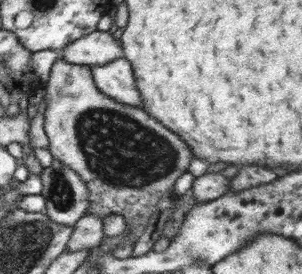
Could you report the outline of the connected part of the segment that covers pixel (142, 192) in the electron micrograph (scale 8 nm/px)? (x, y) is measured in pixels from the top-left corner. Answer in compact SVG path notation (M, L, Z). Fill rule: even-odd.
M60 58L53 64L53 68L49 71L48 82L43 86L43 89L47 93L45 94L45 101L47 102L44 112L44 130L49 140L48 149L53 159L59 160L63 166L69 166L71 170L75 171L83 179L83 182L86 182L87 188L89 189L90 205L85 215L95 215L103 220L106 216L109 216L109 214L121 214L121 216L124 216L127 226L131 228L131 233L129 233L128 237L136 242L143 234L145 228L147 228L149 217L157 210L159 200L163 198L169 190L173 189L175 181L185 171L188 171L191 160L193 159L191 147L183 141L178 134L175 134L172 130L163 126L158 120L149 116L143 108L117 103L115 100L101 93L94 84L92 70L87 66L73 65Z

